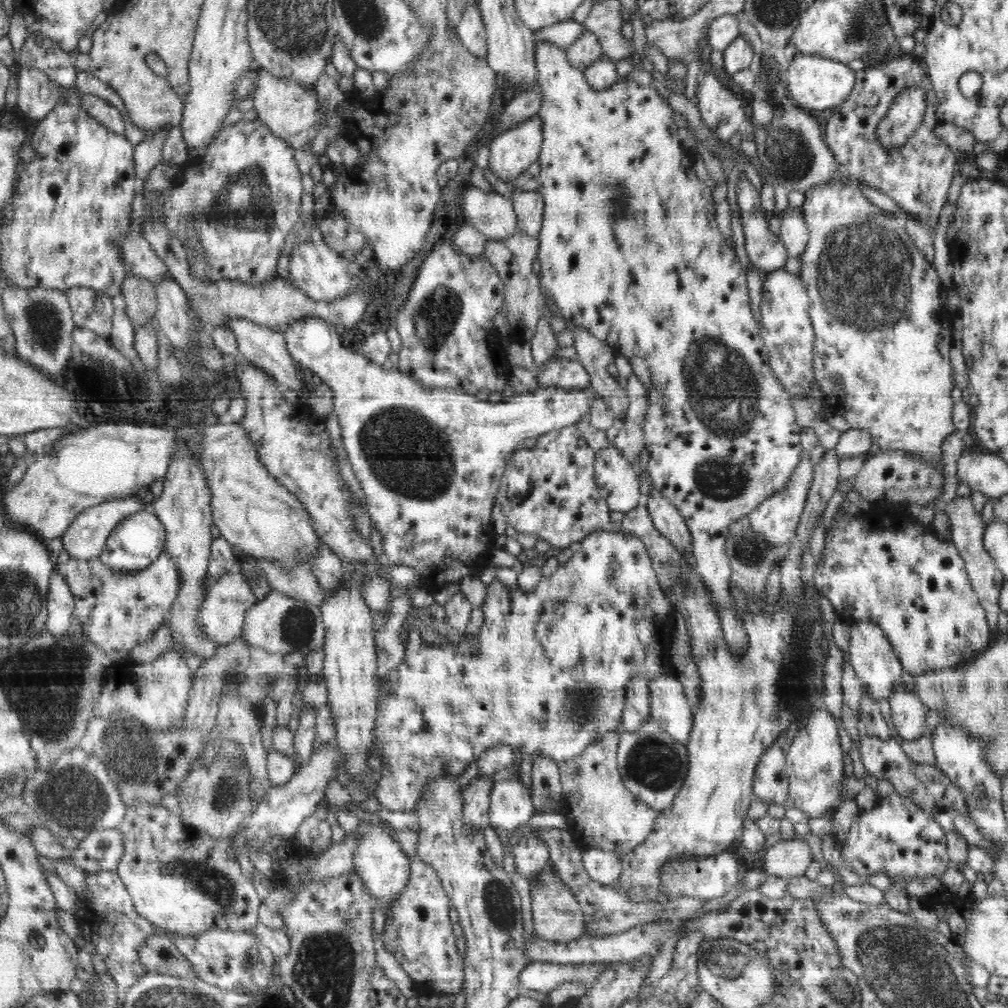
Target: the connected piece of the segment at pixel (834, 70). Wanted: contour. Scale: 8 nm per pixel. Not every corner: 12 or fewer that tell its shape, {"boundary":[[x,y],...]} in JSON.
{"boundary":[[793,54],[792,102],[809,112],[840,106],[855,84],[846,63]]}

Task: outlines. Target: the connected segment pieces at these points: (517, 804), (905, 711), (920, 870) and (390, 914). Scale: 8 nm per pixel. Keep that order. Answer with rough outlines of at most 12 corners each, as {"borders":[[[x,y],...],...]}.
{"borders":[[[520,777],[493,784],[488,818],[510,837],[534,815]],[[914,692],[889,699],[896,731],[910,744],[928,737],[929,708]],[[896,790],[841,844],[860,875],[940,878],[942,826]],[[411,858],[385,910],[381,940],[411,993],[452,999],[463,987],[450,897]]]}

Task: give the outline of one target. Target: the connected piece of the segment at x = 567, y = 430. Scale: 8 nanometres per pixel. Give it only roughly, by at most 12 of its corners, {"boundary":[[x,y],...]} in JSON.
{"boundary":[[576,423],[516,449],[495,494],[558,549],[620,533]]}

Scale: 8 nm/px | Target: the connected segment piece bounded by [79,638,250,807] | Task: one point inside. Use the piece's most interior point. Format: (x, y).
(145, 765)

